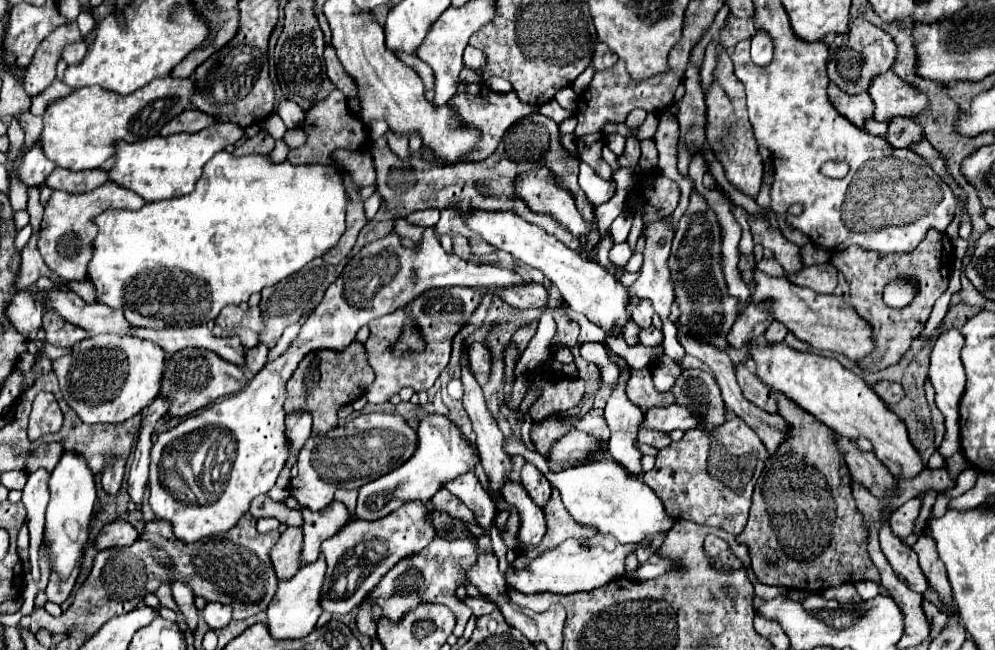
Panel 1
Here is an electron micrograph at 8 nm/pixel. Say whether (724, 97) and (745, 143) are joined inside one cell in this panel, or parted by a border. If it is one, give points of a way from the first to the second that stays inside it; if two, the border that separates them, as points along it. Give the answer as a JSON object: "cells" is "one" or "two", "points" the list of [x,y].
{"cells":"one","points":[[727,121]]}

